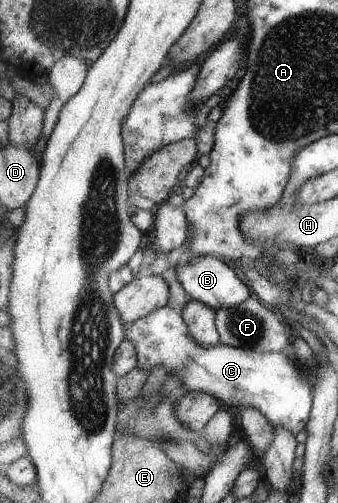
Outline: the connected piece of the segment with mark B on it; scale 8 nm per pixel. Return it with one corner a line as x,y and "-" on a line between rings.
199,257
198,260
181,264
176,269
177,280
180,282
183,290
192,300
201,301
209,305
211,309
219,311
221,307
237,307
251,299
251,289
237,277
237,273
217,257

